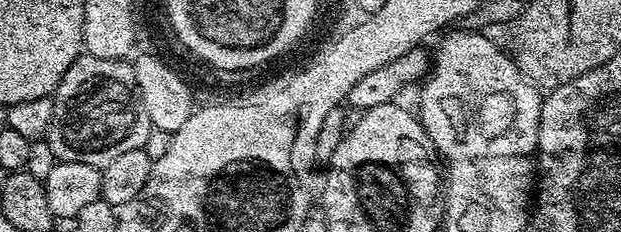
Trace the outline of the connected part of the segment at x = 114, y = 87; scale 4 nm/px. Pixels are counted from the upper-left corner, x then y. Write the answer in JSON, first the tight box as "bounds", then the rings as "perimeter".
{"bounds":[45,52,151,167],"perimeter":[[[84,52],[55,88],[53,123],[45,139],[53,147],[56,161],[102,167],[125,151],[143,148],[151,131],[151,120],[139,98],[134,64],[127,59],[101,59]]]}

